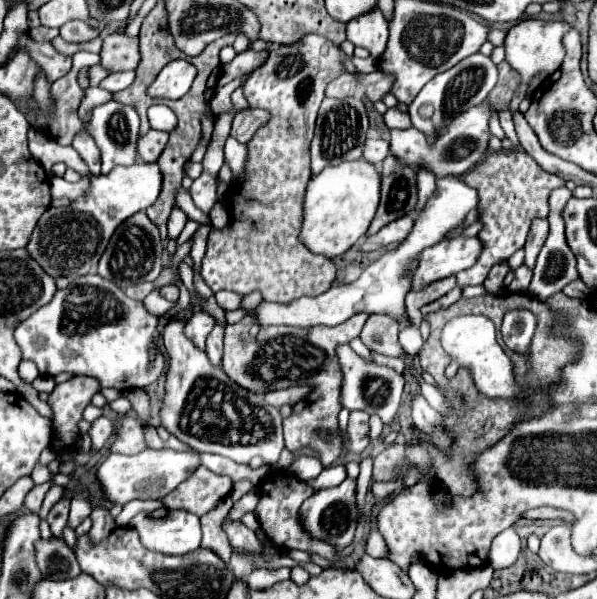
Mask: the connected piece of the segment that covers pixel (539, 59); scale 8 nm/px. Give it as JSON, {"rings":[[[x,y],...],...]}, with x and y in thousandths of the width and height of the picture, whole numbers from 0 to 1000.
{"rings":[[[881,32],[871,35],[868,42],[861,42],[851,52],[848,62],[848,102],[854,105],[854,112],[861,119],[871,122],[874,139],[884,142],[894,129],[908,125],[918,129],[921,122],[928,122],[931,115],[938,115],[941,102],[945,102],[945,55],[951,55],[958,48],[955,38],[948,35],[905,35],[905,32]]]}

